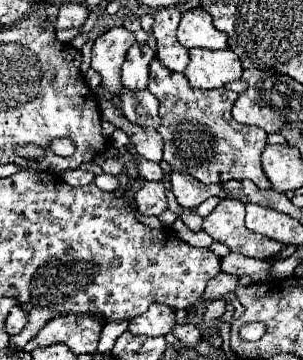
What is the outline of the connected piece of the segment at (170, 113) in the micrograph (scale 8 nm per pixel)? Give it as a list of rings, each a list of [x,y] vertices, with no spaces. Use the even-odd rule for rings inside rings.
[[[159,59],[151,61],[149,67],[149,85],[147,89],[159,99],[159,135],[163,137],[163,161],[171,165],[173,171],[189,173],[193,179],[201,183],[227,183],[231,179],[249,179],[253,181],[259,189],[269,189],[269,181],[261,169],[261,151],[267,145],[267,133],[261,127],[251,127],[251,125],[239,125],[231,117],[231,107],[237,99],[237,95],[229,89],[211,89],[211,91],[201,91],[193,89],[183,73],[169,71],[167,67],[161,65]]]

